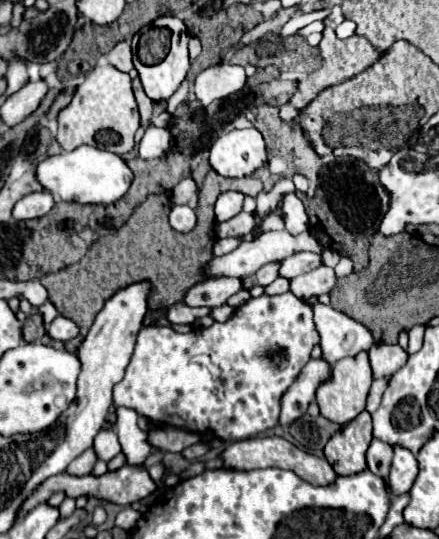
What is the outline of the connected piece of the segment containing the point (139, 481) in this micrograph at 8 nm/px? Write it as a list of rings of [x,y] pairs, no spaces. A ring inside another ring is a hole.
[[[124,465],[116,471],[106,471],[104,475],[84,475],[84,477],[76,477],[76,475],[70,475],[70,473],[60,473],[60,475],[54,475],[50,479],[46,479],[42,485],[36,488],[36,491],[24,501],[24,505],[20,507],[20,513],[18,517],[24,517],[30,509],[33,509],[40,503],[46,502],[52,493],[56,491],[64,491],[66,497],[80,497],[80,495],[86,495],[86,497],[94,497],[94,499],[100,499],[100,501],[108,501],[108,503],[116,503],[116,505],[130,505],[134,501],[140,501],[144,497],[148,497],[152,491],[156,489],[154,481],[148,477],[148,471],[144,469],[138,469],[138,467],[130,467],[130,465]]]

